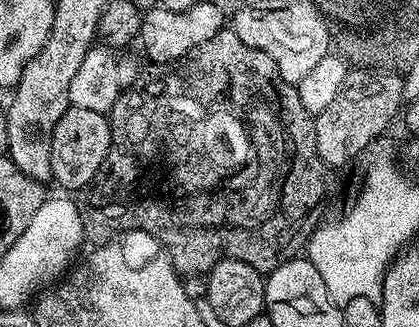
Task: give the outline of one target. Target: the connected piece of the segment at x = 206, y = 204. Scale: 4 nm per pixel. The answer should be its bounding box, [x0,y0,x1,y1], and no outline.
[92,28,338,300]

